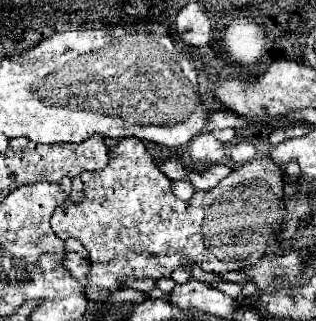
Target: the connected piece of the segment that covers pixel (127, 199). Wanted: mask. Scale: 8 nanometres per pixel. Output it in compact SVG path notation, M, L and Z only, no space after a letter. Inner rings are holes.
M123 138L119 140L119 144L115 148L109 150L109 164L107 168L103 170L95 170L95 172L83 172L81 174L81 180L83 180L83 200L81 202L71 202L71 200L65 200L61 202L53 216L51 216L51 228L53 232L59 236L59 238L67 238L67 236L73 236L77 238L87 250L89 250L89 260L91 260L91 272L89 272L89 282L91 286L85 286L87 290L87 298L89 300L95 300L95 302L103 302L107 304L109 296L113 292L117 292L121 288L121 284L129 278L169 278L173 274L175 268L183 266L183 264L197 264L199 268L207 270L207 272L217 272L217 274L225 274L225 272L231 272L231 270L241 270L243 266L253 266L257 260L261 260L263 256L271 254L275 250L275 240L277 240L277 234L281 230L281 224L283 224L283 216L285 216L285 198L283 198L283 186L285 186L285 180L283 180L283 172L279 166L275 166L275 162L271 162L269 156L265 158L257 158L257 160L251 160L239 168L233 168L233 172L223 178L223 182L219 182L215 188L211 190L205 190L205 192L195 192L195 196L189 200L189 202L183 202L179 200L173 190L171 190L171 180L153 164L151 160L151 154L147 152L145 144L139 140L139 138Z

